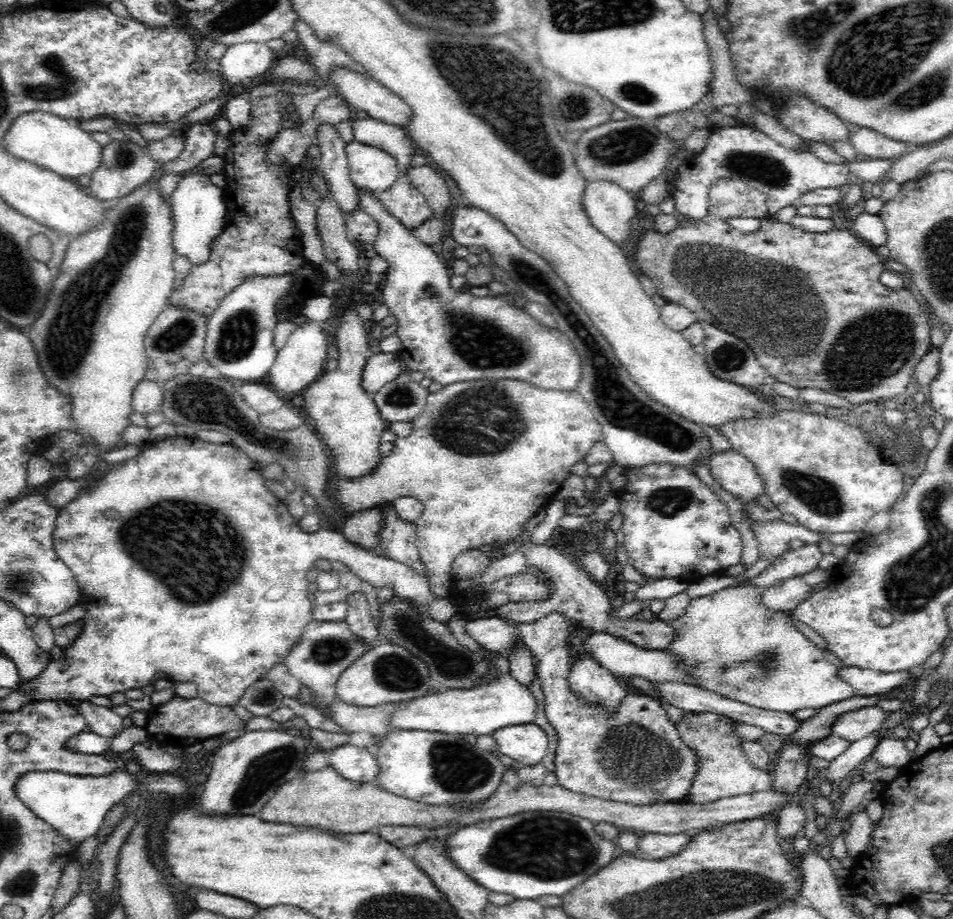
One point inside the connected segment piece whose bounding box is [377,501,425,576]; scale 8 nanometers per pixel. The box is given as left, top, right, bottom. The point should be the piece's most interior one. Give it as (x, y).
(398, 539)

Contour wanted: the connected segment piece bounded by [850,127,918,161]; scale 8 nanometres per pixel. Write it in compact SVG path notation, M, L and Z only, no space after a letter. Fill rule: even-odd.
M852 127L850 141L862 159L890 159L894 161L898 156L918 148L916 144L898 142L879 132L862 127Z

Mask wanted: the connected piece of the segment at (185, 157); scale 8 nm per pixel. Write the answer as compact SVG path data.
M211 119L205 122L198 122L191 125L190 130L184 134L185 145L181 155L176 160L167 162L160 166L163 174L179 174L190 170L204 158L215 156L215 144L217 134L212 125Z

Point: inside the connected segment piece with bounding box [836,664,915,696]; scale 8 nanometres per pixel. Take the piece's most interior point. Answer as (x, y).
(866, 682)

